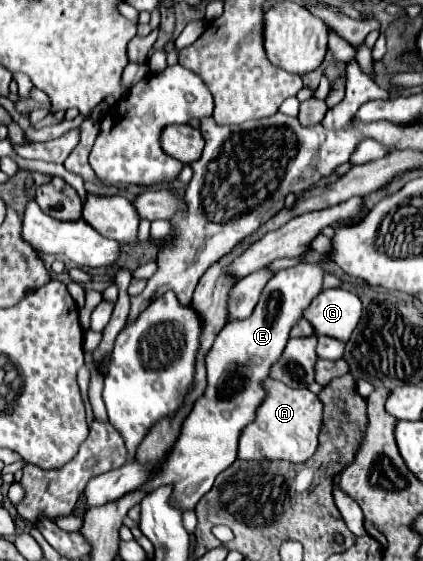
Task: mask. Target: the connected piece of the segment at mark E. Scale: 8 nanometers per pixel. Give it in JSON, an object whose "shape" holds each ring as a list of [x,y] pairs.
{"shape":[[[309,262],[279,270],[265,286],[253,314],[245,320],[231,320],[215,338],[215,344],[205,356],[207,388],[183,422],[181,438],[171,450],[167,462],[159,470],[139,466],[137,462],[127,462],[113,472],[93,476],[93,480],[89,480],[85,486],[87,506],[101,506],[109,500],[121,498],[131,490],[151,492],[157,486],[173,484],[175,504],[179,504],[183,510],[193,508],[213,486],[215,478],[237,460],[239,436],[255,420],[257,408],[267,396],[263,382],[269,378],[273,364],[281,358],[289,342],[291,328],[303,320],[305,308],[311,304],[315,294],[321,292],[323,272],[325,266]]]}

